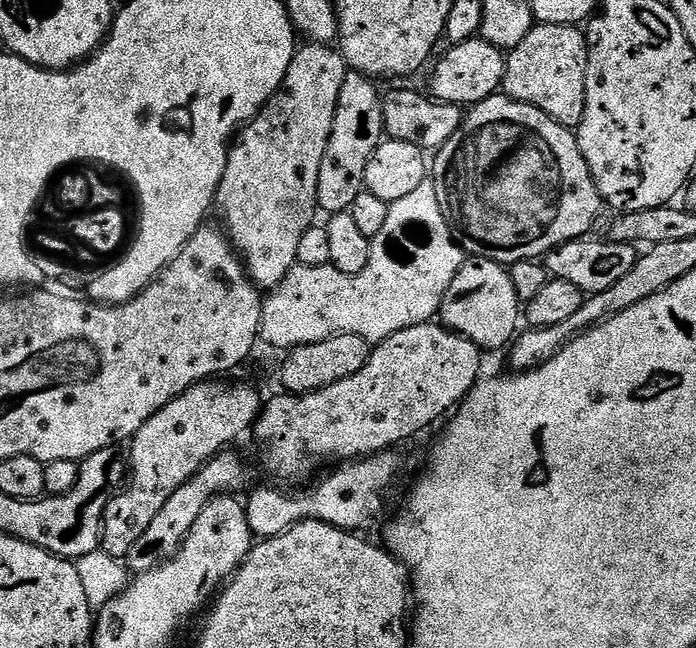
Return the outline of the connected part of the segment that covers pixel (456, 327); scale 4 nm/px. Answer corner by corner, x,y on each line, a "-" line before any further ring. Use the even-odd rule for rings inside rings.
473,256
465,259
454,282
450,282
450,290
446,290
442,298
438,320
448,331
465,336
481,350
507,349
522,324
522,301
514,290
509,269
486,258

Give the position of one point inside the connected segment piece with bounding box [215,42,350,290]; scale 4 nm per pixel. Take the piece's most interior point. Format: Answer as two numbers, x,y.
267,198

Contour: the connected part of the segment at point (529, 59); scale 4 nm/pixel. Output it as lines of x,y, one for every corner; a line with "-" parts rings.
537,23
530,30
530,34
526,34
526,38
522,38
522,42
518,42
518,46
507,53
502,88
512,100
526,102
530,106
542,110
560,124
575,129
584,113
587,65
588,38
579,27
570,24

